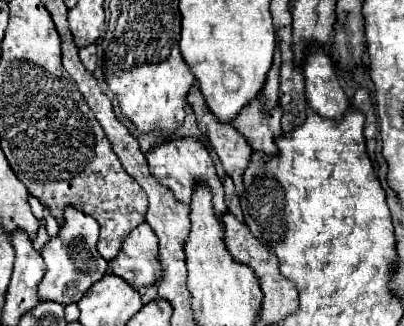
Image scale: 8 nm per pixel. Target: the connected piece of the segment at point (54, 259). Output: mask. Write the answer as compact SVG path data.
M72 207L66 209L64 217L66 217L66 225L60 227L60 233L52 237L42 251L46 273L38 285L38 299L70 305L70 303L78 303L86 293L86 289L90 289L106 273L108 263L96 251L98 231L100 231L98 223L86 213L80 213L78 209L72 209Z

